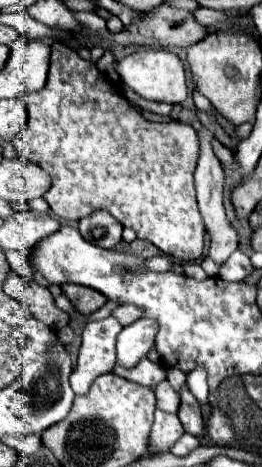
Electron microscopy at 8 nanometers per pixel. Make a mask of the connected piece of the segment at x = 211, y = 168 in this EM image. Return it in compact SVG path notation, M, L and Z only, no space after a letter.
M207 129L199 131L199 139L201 139L201 155L199 155L199 163L195 169L195 187L197 187L197 201L199 201L199 209L205 221L205 229L211 237L211 245L209 245L209 257L217 263L223 265L229 258L229 255L237 249L237 233L231 227L231 223L225 217L225 207L223 207L223 169L219 159L215 157L213 149L211 149L211 139L213 133Z

